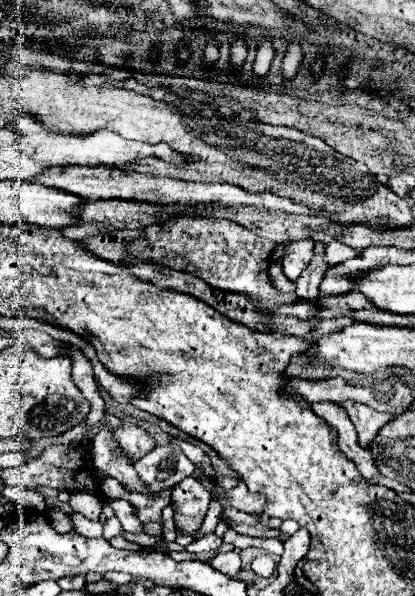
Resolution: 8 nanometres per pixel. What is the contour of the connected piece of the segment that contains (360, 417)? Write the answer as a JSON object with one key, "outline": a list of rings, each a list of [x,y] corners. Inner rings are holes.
{"outline":[[[345,400],[341,406],[347,410],[351,422],[355,424],[357,440],[359,440],[359,444],[363,444],[363,448],[367,448],[367,442],[369,442],[371,438],[375,438],[377,430],[379,430],[387,420],[393,418],[393,416],[387,416],[385,412],[375,412],[373,408],[367,408],[365,404],[351,402],[351,400]]]}

